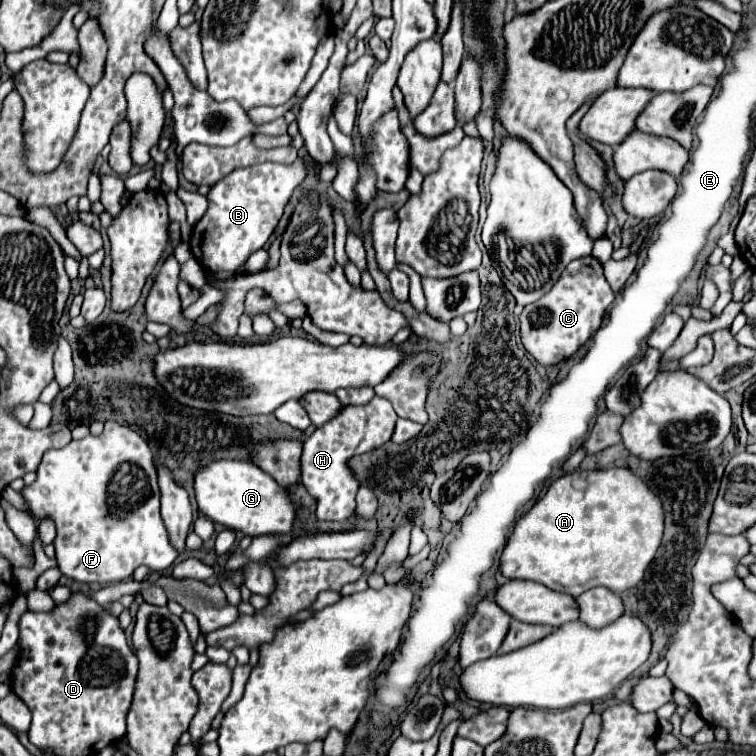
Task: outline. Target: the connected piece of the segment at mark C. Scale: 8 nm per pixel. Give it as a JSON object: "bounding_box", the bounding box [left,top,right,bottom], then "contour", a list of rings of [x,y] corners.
{"bounding_box":[520,257,616,367],"contour":[[[584,257],[572,261],[542,299],[524,307],[520,315],[520,339],[524,349],[544,367],[566,361],[600,329],[614,297],[616,293],[608,285],[598,259]]]}

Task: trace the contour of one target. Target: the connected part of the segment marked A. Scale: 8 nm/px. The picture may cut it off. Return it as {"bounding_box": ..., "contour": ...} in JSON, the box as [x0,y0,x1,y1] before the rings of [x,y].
{"bounding_box":[500,469,664,595],"contour":[[[588,469],[574,471],[556,479],[546,495],[518,519],[512,537],[508,539],[500,571],[508,579],[532,579],[546,585],[552,591],[582,595],[592,587],[608,587],[614,593],[622,593],[636,587],[644,577],[644,571],[656,557],[660,549],[660,539],[664,535],[664,507],[660,497],[650,491],[650,487],[630,469]]]}

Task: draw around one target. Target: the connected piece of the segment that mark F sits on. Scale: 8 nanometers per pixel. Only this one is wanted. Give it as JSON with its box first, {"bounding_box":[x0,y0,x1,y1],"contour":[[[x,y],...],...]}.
{"bounding_box":[22,421,168,585],"contour":[[[116,421],[104,423],[104,431],[98,437],[96,435],[86,435],[80,441],[70,441],[68,447],[46,451],[44,457],[42,457],[42,463],[38,467],[38,479],[32,485],[22,489],[22,497],[24,497],[32,517],[36,517],[38,521],[42,521],[42,519],[52,519],[54,521],[54,525],[56,525],[54,547],[58,551],[58,567],[60,567],[62,575],[66,575],[66,577],[72,577],[72,579],[82,581],[82,583],[102,583],[104,585],[104,583],[118,583],[118,581],[128,579],[138,565],[146,565],[152,571],[162,571],[162,569],[168,567],[168,539],[166,539],[166,533],[156,533],[156,513],[160,513],[160,491],[158,491],[158,483],[156,483],[156,465],[154,465],[152,451],[148,447],[148,443],[144,443],[144,439],[136,431],[124,427]]]}

